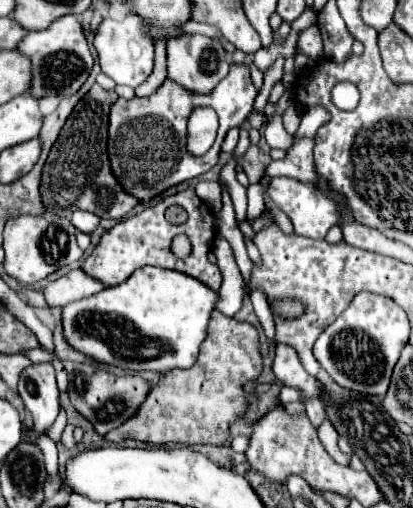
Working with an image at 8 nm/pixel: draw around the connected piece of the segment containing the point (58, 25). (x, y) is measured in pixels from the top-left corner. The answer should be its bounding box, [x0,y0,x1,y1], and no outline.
[17,16,93,98]

